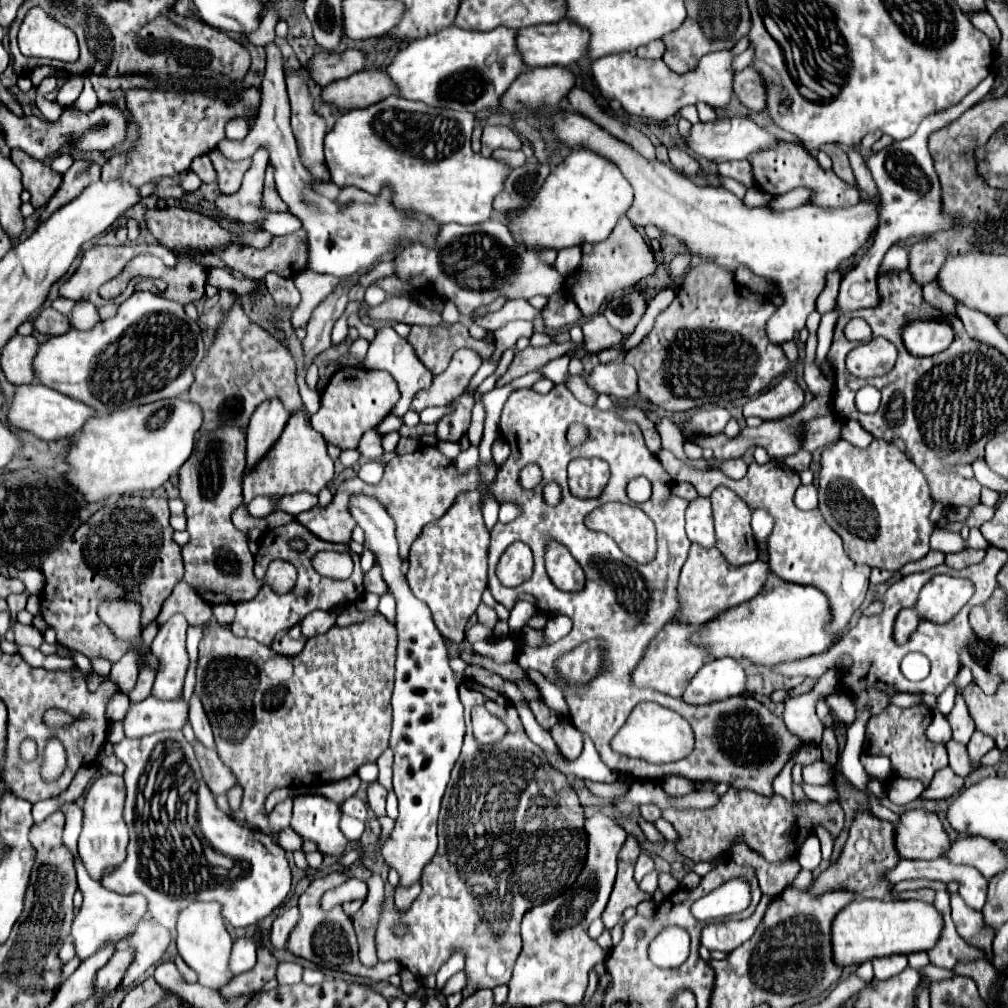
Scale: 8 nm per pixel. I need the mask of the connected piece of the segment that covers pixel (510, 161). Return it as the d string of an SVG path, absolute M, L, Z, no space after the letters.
M496 150L496 152L492 154L492 158L508 164L510 168L516 168L518 164L524 164L524 154L522 154L522 150Z

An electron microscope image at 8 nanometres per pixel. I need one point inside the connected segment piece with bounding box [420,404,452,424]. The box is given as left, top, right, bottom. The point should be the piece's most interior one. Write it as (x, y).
(431, 415)

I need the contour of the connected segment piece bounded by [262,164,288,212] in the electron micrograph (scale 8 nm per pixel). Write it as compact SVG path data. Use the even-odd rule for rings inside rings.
M268 164L265 171L262 208L268 208L268 210L272 210L272 212L288 210L288 206L284 204L284 200L282 200L280 194L276 192L276 184L274 184L274 168L272 168L272 164Z

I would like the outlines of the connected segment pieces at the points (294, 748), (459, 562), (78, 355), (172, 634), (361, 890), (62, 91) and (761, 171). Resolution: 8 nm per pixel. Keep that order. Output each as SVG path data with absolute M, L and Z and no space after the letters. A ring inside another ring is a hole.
M378 614L346 628L332 626L326 634L310 638L304 650L292 656L290 662L292 676L288 680L270 678L262 670L260 644L256 640L236 638L216 618L208 622L198 656L196 692L210 718L216 752L244 788L242 806L230 816L240 826L256 828L266 834L270 834L270 828L264 812L264 800L274 788L314 788L328 780L348 778L356 774L362 764L376 762L388 748L392 726L390 696L396 662L396 628Z
M470 490L456 496L454 504L448 508L448 512L440 520L426 524L410 548L408 584L410 588L416 588L416 598L428 604L428 608L432 610L434 622L438 622L438 630L444 634L446 640L452 640L452 642L464 640L466 622L476 612L482 592L488 586L486 572L488 572L488 532L482 518L482 496L478 490Z
M134 292L126 302L120 304L114 318L100 322L96 328L88 332L72 328L70 332L62 336L52 336L44 344L40 344L40 352L36 354L32 370L36 372L40 384L54 388L68 398L80 400L82 404L90 404L92 410L104 416L130 406L182 396L194 382L192 372L202 358L202 332L196 322L186 318L182 304L160 298L152 292Z
M170 616L158 630L158 636L152 642L152 652L160 656L162 670L156 676L152 694L162 700L174 700L182 694L184 676L188 670L188 652L186 652L186 630L188 622L184 616Z
M352 878L346 884L342 884L340 888L324 894L322 908L330 910L332 908L332 902L334 904L342 904L342 900L366 900L366 894L368 894L366 882L364 880L358 880L358 878Z
M70 76L68 80L64 80L64 84L58 88L58 94L56 94L56 104L60 104L62 108L68 108L76 102L76 98L80 96L82 92L82 78L80 76Z
M782 142L776 148L768 148L764 152L756 152L756 156L750 156L748 162L754 168L754 178L756 178L756 186L762 188L764 192L772 192L772 194L786 194L792 188L798 186L806 186L810 190L814 190L812 202L818 206L852 206L860 200L858 188L840 180L832 170L822 170L820 164L816 162L814 156L810 156L802 146L790 144L790 142Z

